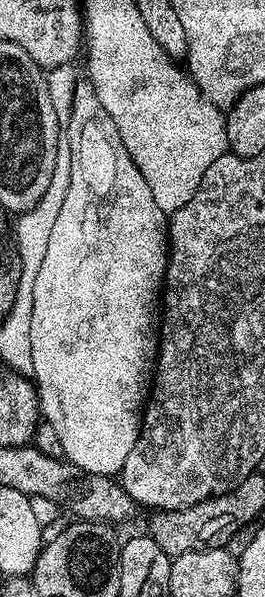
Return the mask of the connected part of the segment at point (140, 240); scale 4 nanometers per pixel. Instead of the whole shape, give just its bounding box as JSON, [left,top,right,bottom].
[30,80,168,475]

